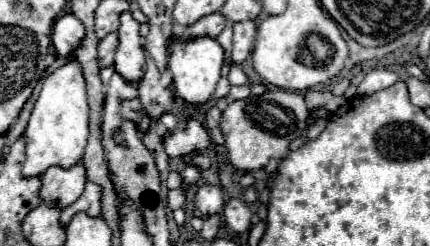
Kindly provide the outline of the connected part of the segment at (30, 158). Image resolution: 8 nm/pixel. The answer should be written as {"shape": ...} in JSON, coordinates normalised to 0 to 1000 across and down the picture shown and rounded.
{"shape":[[[172,228],[153,252],[153,268],[135,276],[102,325],[56,553],[60,659],[51,675],[51,707],[65,724],[98,715],[116,675],[167,683],[172,667],[186,659],[205,569],[205,415],[195,309]]]}

